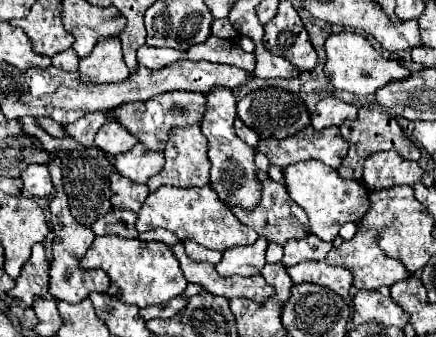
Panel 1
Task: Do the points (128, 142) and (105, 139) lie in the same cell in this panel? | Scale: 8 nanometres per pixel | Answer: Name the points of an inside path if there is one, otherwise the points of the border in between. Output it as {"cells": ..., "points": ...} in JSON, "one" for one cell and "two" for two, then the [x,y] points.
{"cells":"one","points":[[116,139]]}

